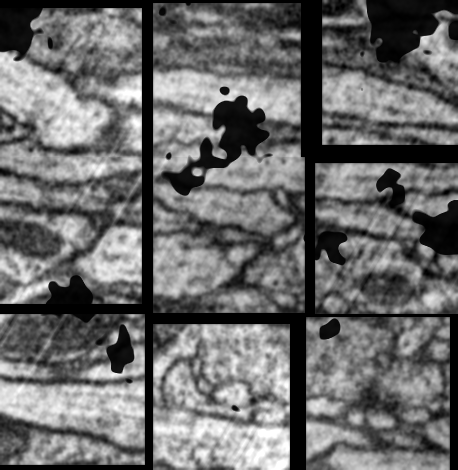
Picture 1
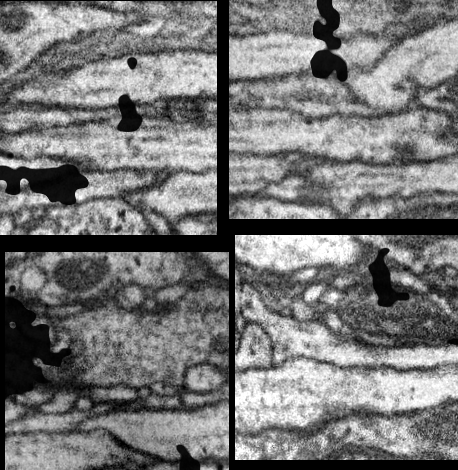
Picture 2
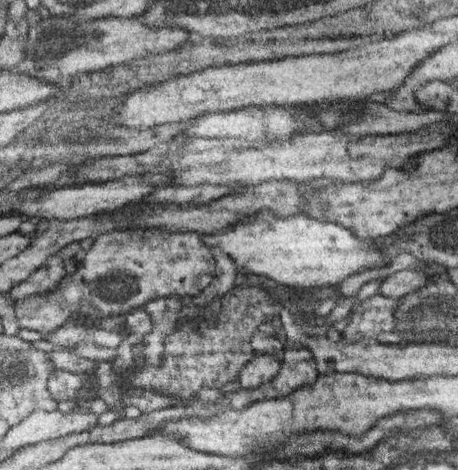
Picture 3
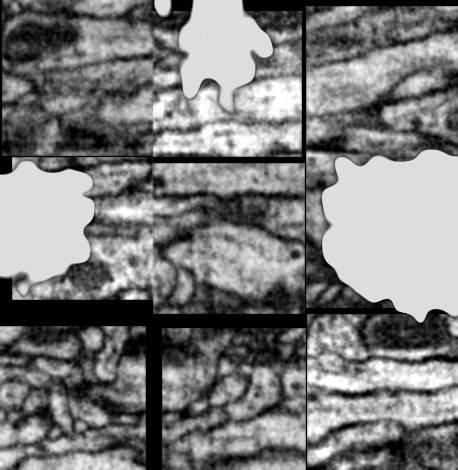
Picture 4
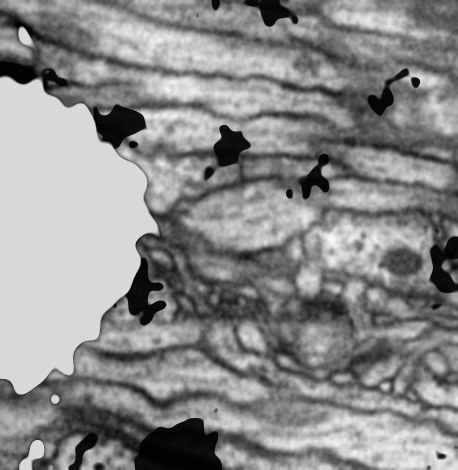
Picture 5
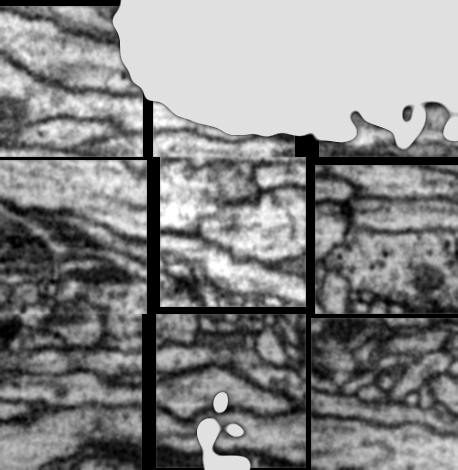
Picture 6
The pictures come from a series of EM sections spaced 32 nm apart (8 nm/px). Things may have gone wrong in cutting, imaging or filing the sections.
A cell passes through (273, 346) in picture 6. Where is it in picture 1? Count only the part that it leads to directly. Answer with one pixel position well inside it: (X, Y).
(234, 394)

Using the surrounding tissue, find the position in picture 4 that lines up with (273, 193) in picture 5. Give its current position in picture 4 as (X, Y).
(207, 232)

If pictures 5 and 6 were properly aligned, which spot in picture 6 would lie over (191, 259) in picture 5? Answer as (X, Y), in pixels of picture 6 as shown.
(212, 272)

